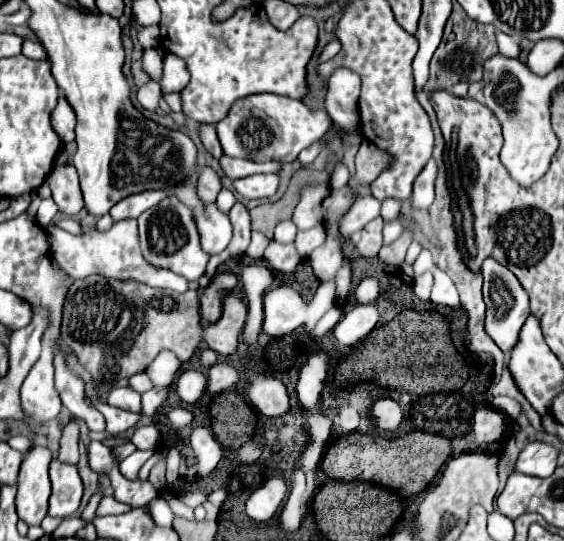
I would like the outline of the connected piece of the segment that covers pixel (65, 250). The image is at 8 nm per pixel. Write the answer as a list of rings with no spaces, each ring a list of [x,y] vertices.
[[[123,219],[113,223],[113,227],[105,233],[99,233],[95,229],[87,229],[83,237],[71,235],[57,225],[49,223],[43,227],[47,231],[47,243],[51,247],[53,259],[73,277],[83,279],[89,275],[103,275],[109,279],[135,279],[139,283],[145,283],[149,287],[165,287],[173,289],[177,293],[185,293],[189,289],[189,281],[181,275],[175,275],[173,271],[159,269],[147,259],[143,259],[143,253],[139,251],[139,233],[137,233],[137,219]]]

